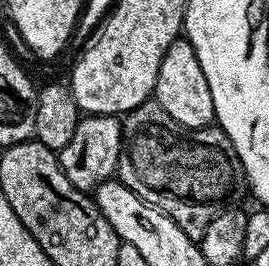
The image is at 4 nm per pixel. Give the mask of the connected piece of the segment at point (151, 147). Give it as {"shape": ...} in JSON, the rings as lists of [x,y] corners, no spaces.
{"shape":[[[154,99],[142,101],[137,108],[131,109],[122,118],[122,123],[123,153],[119,156],[118,180],[141,199],[145,199],[145,203],[169,215],[169,219],[173,219],[173,223],[177,223],[177,227],[181,227],[181,231],[189,235],[189,239],[198,243],[205,235],[205,227],[209,227],[209,223],[213,223],[213,219],[217,219],[221,211],[242,202],[239,200],[243,197],[243,189],[245,193],[243,164],[229,135],[225,135],[223,129],[186,129]]]}

